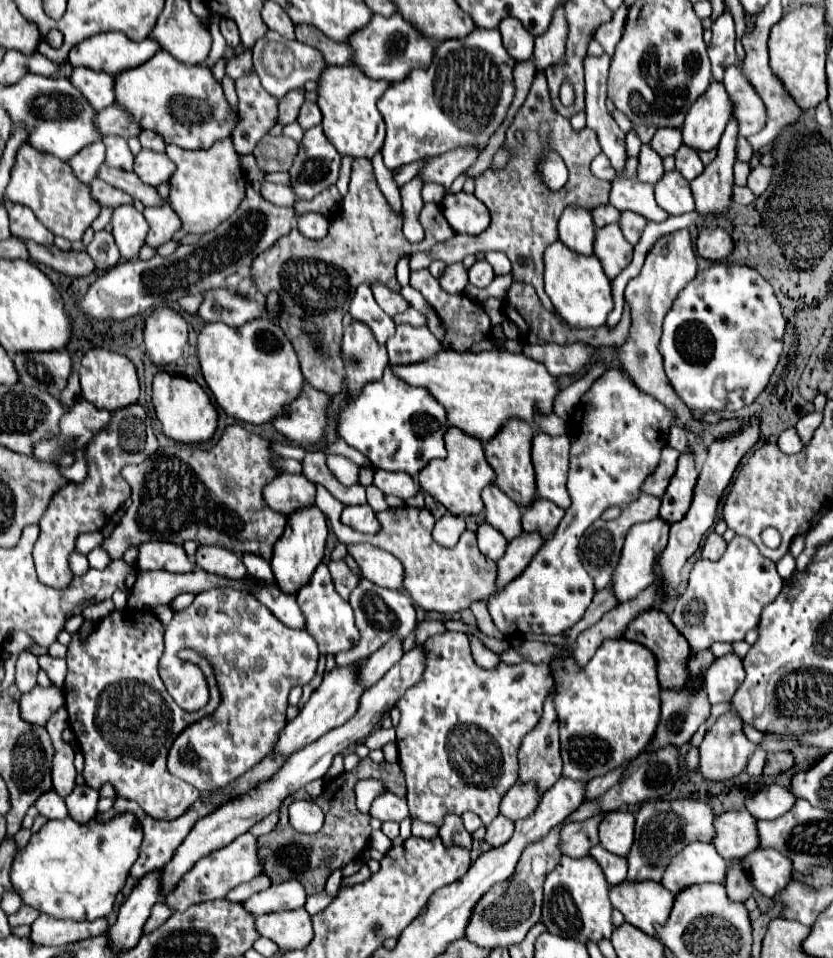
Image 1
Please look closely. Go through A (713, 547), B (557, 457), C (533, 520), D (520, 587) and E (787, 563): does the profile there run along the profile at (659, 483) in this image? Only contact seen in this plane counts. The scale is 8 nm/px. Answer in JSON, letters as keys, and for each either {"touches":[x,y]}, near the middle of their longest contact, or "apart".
{"A":"apart","B":"apart","C":"apart","D":{"touches":[648,476]},"E":"apart"}

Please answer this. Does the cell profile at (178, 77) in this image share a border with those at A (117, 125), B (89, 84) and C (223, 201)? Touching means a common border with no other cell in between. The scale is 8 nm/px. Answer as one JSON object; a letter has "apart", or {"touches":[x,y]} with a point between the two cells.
{"A":{"touches":[128,116]},"B":{"touches":[112,89]},"C":{"touches":[197,149]}}

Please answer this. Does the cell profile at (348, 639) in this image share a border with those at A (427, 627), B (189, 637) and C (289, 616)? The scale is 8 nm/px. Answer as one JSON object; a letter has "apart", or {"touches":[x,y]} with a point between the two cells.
{"A":"apart","B":{"touches":[314,641]},"C":{"touches":[302,612]}}

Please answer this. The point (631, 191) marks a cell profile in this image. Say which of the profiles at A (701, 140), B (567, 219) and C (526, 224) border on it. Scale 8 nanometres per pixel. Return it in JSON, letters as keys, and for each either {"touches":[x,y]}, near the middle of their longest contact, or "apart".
{"A":"apart","B":"apart","C":{"touches":[610,192]}}

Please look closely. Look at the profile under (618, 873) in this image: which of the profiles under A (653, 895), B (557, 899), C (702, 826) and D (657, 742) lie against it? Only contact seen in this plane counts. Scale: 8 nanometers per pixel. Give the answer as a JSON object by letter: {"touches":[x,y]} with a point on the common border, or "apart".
{"A":{"touches":[617,883]},"B":{"touches":[601,868]},"C":{"touches":[627,868]},"D":"apart"}

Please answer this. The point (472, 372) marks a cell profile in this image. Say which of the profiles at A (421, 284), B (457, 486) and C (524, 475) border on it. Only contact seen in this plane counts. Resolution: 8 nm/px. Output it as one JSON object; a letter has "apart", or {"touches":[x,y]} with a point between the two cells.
{"A":{"touches":[455,350]},"B":{"touches":[466,433]},"C":{"touches":[504,424]}}

